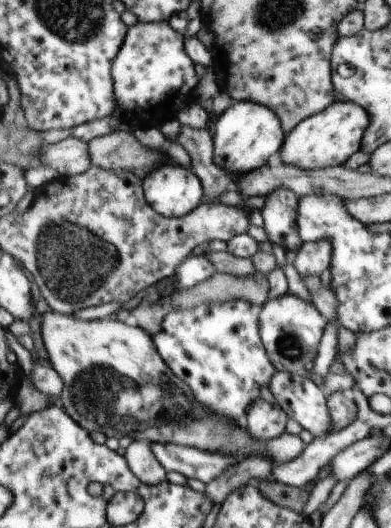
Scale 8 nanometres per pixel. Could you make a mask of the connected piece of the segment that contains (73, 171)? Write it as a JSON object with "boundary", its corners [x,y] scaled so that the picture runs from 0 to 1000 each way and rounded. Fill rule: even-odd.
{"boundary":[[[184,256],[138,275],[115,273],[102,303],[113,314],[143,322],[156,335],[207,331],[238,316],[228,271]]]}

